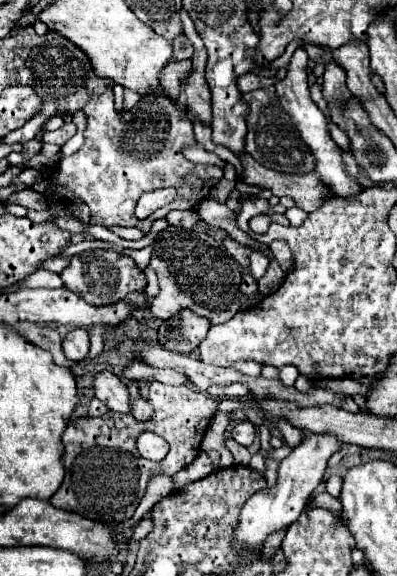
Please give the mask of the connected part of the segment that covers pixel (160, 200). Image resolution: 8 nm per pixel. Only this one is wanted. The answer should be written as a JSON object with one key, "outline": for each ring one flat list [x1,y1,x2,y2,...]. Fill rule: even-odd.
{"outline":[[167,187,167,189,155,189,149,193,143,193,141,199,137,201,137,209,135,209,135,217,137,219,145,219,149,217,155,209,171,203,175,199,175,189]]}

